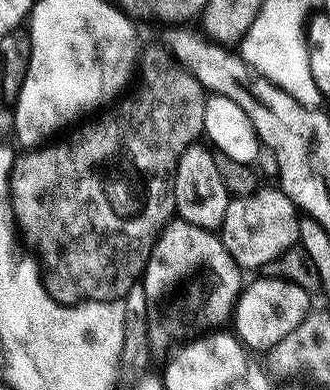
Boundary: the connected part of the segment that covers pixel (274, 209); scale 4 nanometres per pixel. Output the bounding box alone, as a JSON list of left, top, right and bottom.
[219,186,303,269]

